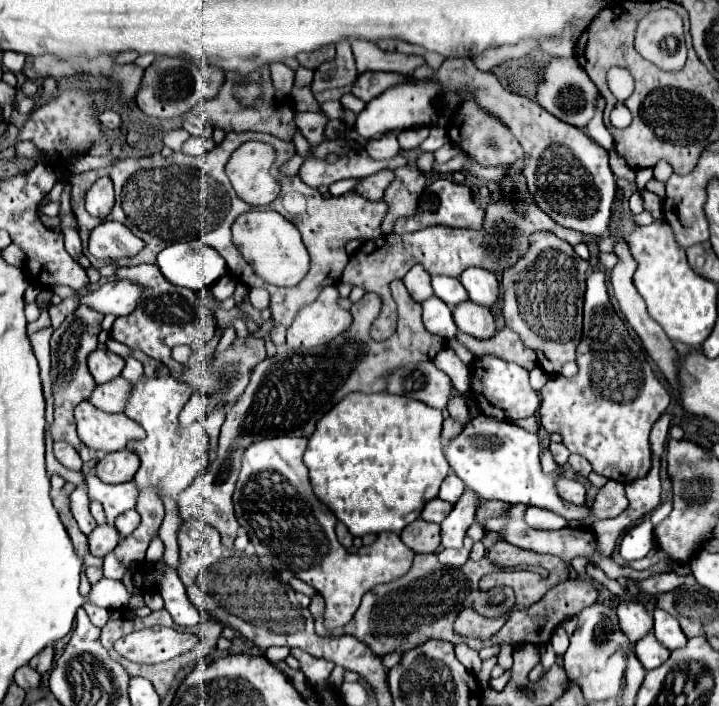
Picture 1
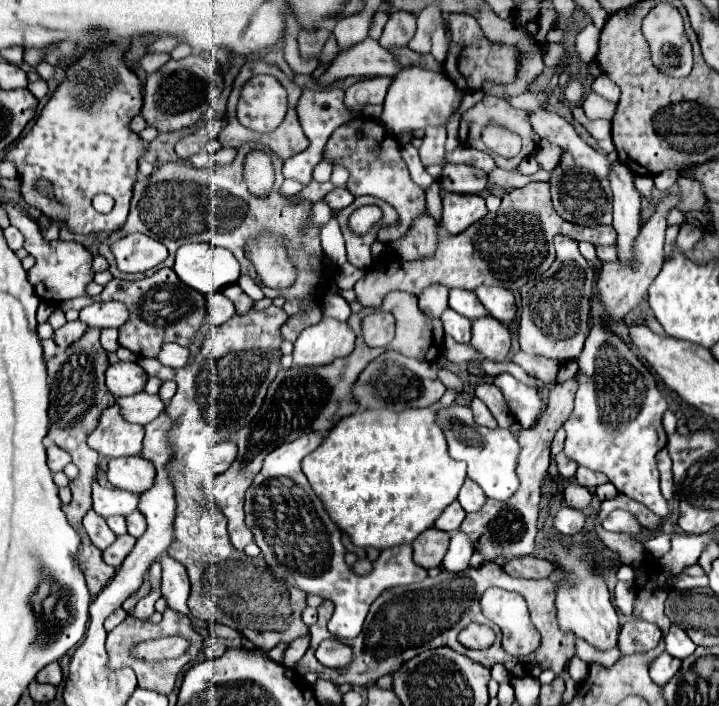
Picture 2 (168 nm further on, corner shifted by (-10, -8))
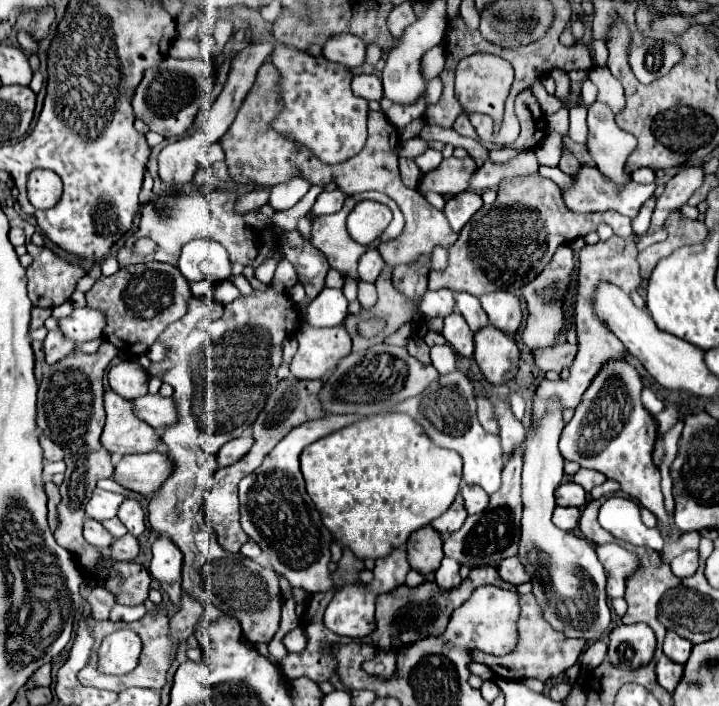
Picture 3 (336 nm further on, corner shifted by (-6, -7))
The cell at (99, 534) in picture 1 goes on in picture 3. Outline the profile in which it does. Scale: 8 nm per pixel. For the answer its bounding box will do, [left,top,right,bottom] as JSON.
[109,535,139,561]

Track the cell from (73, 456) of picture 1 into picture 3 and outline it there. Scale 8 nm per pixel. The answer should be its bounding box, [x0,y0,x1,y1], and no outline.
[41,437,63,461]

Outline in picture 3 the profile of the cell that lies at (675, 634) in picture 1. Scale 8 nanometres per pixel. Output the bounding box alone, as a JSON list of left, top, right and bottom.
[663,631,691,663]

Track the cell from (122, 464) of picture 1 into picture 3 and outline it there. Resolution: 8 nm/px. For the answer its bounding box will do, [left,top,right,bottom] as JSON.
[113,451,171,495]

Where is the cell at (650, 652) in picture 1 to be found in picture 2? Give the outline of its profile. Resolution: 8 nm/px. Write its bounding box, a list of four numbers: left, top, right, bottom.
[651,652,681,686]

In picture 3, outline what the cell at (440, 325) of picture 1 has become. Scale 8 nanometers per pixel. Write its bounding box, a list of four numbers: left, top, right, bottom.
[441,311,473,357]

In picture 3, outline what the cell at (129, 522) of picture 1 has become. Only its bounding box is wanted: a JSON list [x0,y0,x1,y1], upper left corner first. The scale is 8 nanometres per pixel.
[117,499,145,537]

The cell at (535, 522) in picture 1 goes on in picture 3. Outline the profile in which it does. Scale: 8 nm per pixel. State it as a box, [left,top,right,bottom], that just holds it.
[553,507,581,531]

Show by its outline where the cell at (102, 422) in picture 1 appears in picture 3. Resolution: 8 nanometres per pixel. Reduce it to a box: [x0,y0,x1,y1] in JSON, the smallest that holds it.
[101,391,159,453]

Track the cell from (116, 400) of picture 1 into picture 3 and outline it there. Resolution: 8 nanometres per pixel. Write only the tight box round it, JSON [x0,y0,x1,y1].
[131,393,177,429]

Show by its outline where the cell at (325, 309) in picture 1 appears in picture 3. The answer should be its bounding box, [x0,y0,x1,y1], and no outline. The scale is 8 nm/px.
[291,325,351,379]

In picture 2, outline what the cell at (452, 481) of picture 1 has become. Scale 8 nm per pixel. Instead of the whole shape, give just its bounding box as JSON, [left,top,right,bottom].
[457,478,487,512]

